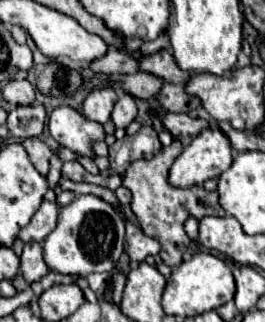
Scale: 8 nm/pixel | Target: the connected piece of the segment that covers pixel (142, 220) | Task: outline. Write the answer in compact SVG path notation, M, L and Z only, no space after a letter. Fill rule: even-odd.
M174 141L168 147L162 147L158 155L154 155L152 159L138 159L134 163L130 163L130 167L124 173L122 185L126 189L132 191L132 211L142 227L142 231L148 237L154 237L160 241L162 251L160 257L168 267L176 267L182 263L182 253L184 249L190 245L190 239L184 231L184 221L188 217L208 217L208 215L218 215L224 217L226 211L220 207L218 203L218 193L216 191L206 191L204 187L188 187L188 189L174 189L168 183L168 169L172 165L172 161L182 153L182 145L180 141Z

